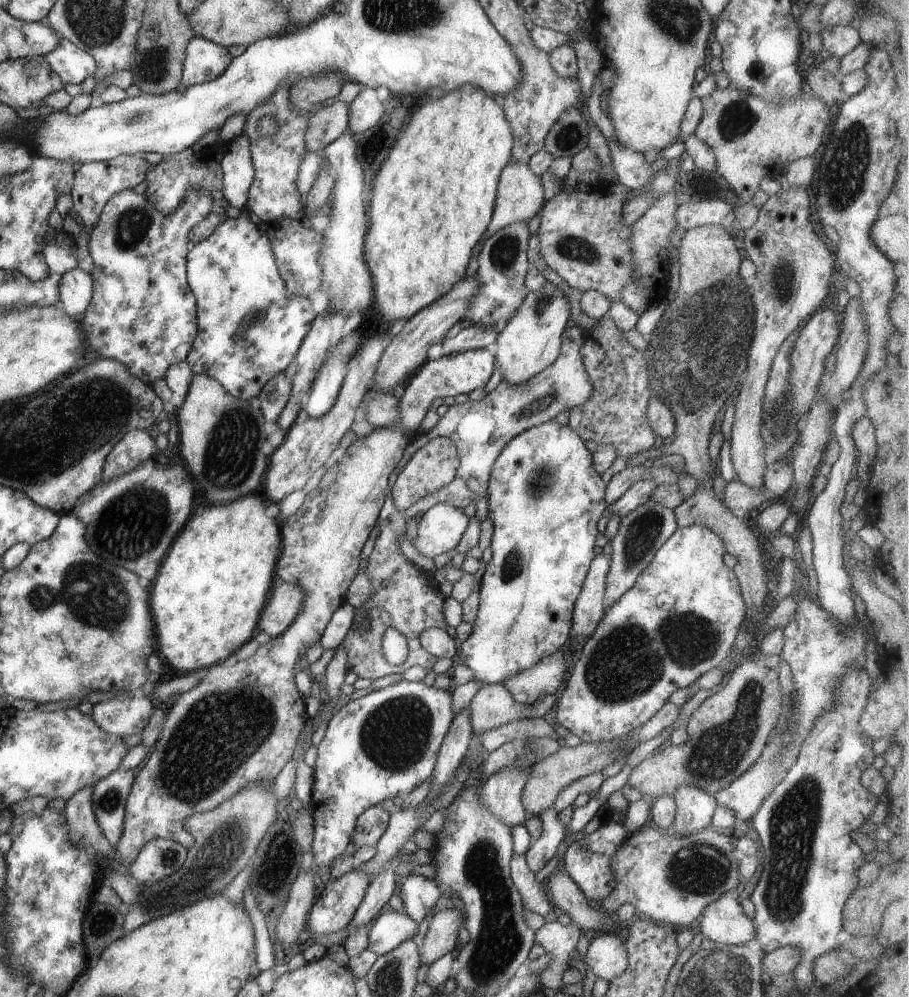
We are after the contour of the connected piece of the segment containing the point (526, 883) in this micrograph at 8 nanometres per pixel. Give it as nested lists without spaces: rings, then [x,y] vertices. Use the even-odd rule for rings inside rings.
[[[525,854],[522,856],[513,856],[511,862],[511,880],[516,890],[520,892],[522,904],[526,910],[534,912],[542,917],[552,911],[550,898],[546,892],[546,888],[542,882],[536,881],[536,874],[528,868]]]

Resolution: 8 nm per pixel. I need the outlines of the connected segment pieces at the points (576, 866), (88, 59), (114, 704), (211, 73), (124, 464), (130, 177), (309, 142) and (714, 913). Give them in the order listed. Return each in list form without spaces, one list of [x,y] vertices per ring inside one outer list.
[[[611,812],[605,822],[592,834],[586,834],[584,838],[576,840],[574,844],[568,846],[568,850],[564,852],[564,864],[568,876],[576,882],[576,886],[582,890],[586,899],[594,906],[599,907],[600,900],[604,900],[610,892],[612,892],[612,856],[616,854],[618,846],[624,844],[624,838],[628,838],[631,834],[624,828],[622,814],[614,814],[611,818]]]
[[[61,37],[60,45],[51,53],[44,54],[44,60],[48,62],[51,70],[60,76],[64,84],[81,85],[85,78],[94,75],[97,68],[90,52]]]
[[[140,694],[130,698],[118,696],[106,702],[95,702],[90,716],[100,730],[124,739],[145,732],[153,706],[149,697]]]
[[[194,36],[186,46],[182,88],[191,88],[216,80],[232,62],[230,52],[210,40]]]
[[[130,430],[109,452],[103,478],[119,478],[135,470],[156,452],[159,452],[157,445],[148,430]]]
[[[141,153],[121,155],[116,159],[95,161],[78,166],[75,174],[74,189],[70,195],[73,200],[73,209],[77,214],[78,222],[83,223],[89,231],[96,226],[108,200],[122,190],[132,190],[146,179],[146,172],[151,164],[144,160]]]
[[[337,99],[334,101],[309,117],[304,142],[310,151],[321,153],[348,128],[349,106]]]
[[[728,893],[704,908],[703,914],[697,921],[696,930],[706,939],[713,940],[717,946],[754,945],[756,937],[752,919],[744,913],[739,900],[728,896]]]

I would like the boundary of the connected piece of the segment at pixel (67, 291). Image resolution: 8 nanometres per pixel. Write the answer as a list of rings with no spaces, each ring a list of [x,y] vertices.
[[[80,268],[70,270],[64,274],[60,288],[60,302],[64,314],[78,319],[91,305],[93,298],[93,281],[91,274]]]

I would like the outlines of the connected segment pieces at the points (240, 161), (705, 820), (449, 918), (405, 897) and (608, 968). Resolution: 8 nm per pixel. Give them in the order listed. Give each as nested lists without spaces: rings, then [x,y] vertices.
[[[240,134],[229,142],[228,152],[222,158],[222,194],[230,206],[243,210],[247,204],[248,192],[254,181],[254,166],[250,156],[250,140],[246,134]]]
[[[678,786],[674,792],[676,817],[673,829],[680,836],[689,836],[711,825],[718,807],[716,798],[696,786]]]
[[[456,908],[434,913],[419,949],[421,964],[430,966],[442,956],[451,953],[460,942],[458,934],[464,924],[464,912]]]
[[[409,875],[398,883],[398,895],[402,898],[406,913],[414,922],[420,922],[428,916],[428,913],[433,910],[434,906],[441,900],[443,895],[440,888],[433,882],[432,879],[424,878],[424,876]]]
[[[606,932],[596,936],[588,946],[585,964],[603,980],[612,981],[624,974],[628,968],[628,954],[623,933]]]

